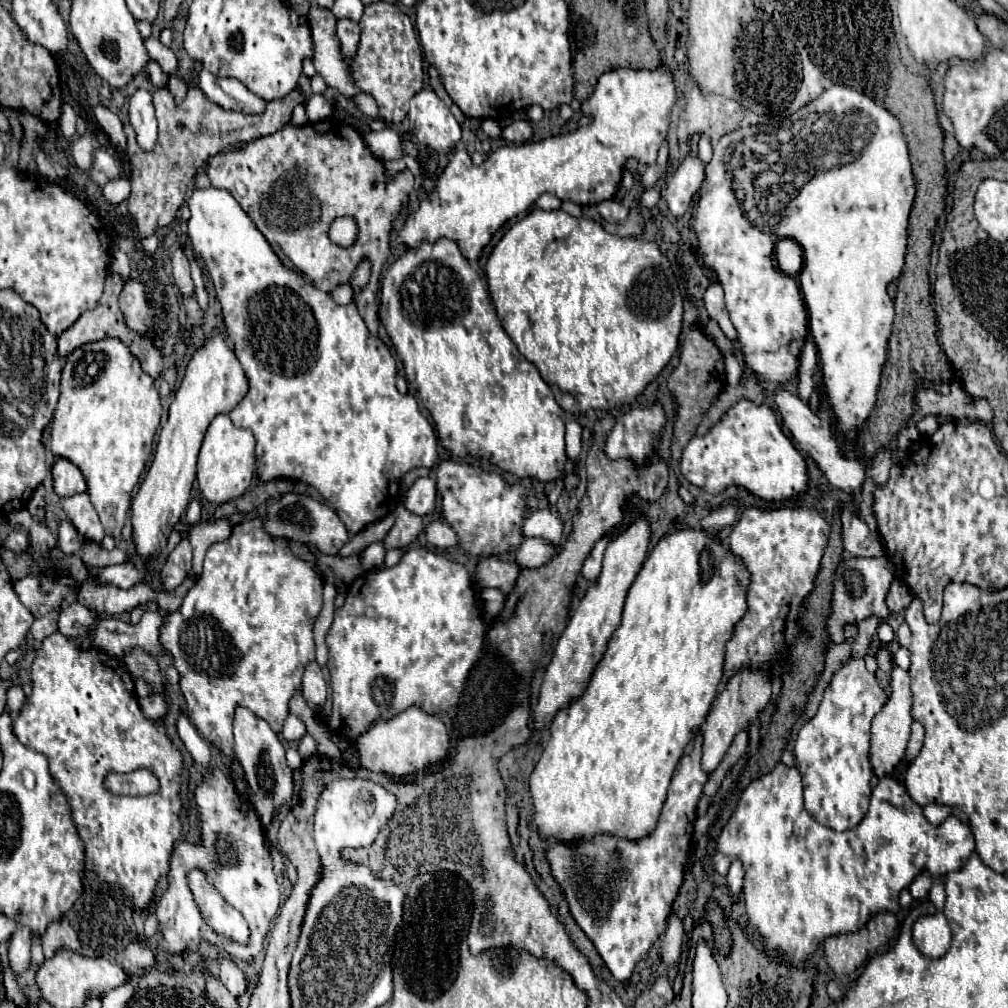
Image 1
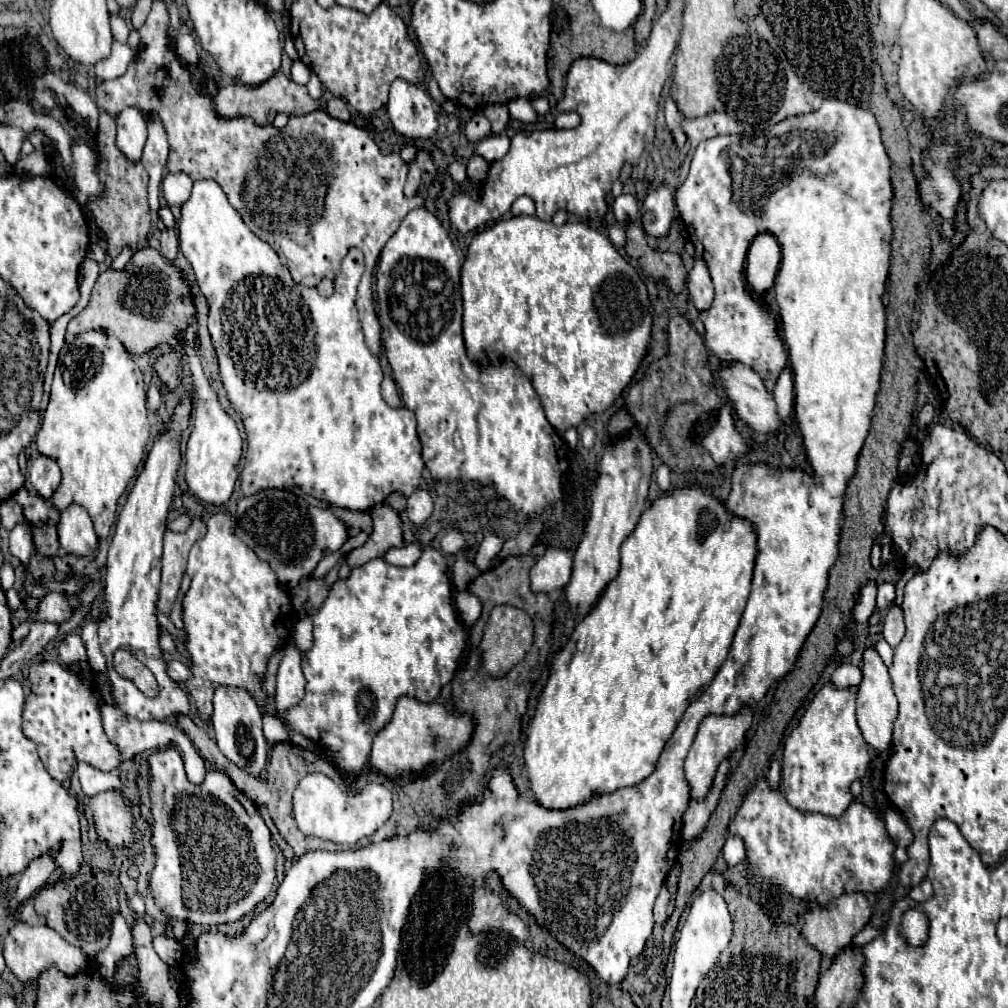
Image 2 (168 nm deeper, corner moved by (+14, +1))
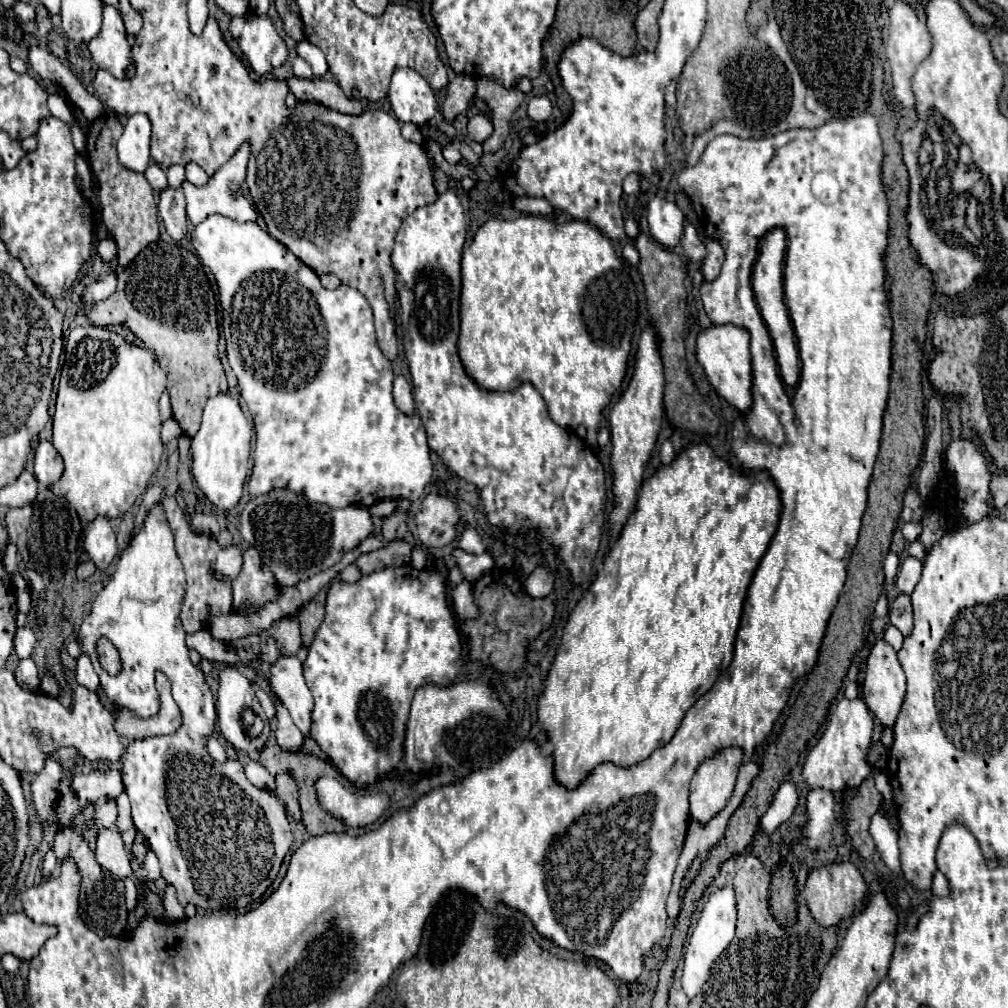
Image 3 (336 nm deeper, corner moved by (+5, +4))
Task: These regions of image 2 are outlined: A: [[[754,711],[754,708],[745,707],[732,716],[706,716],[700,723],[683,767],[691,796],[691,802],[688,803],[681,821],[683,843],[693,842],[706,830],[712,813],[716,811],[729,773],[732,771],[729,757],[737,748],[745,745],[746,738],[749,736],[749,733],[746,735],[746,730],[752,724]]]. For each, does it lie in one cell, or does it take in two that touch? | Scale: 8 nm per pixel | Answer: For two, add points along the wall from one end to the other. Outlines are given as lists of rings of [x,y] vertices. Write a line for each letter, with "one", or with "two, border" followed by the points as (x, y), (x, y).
A: two, border (728, 759), (724, 759), (717, 766), (706, 796), (702, 800), (691, 801)

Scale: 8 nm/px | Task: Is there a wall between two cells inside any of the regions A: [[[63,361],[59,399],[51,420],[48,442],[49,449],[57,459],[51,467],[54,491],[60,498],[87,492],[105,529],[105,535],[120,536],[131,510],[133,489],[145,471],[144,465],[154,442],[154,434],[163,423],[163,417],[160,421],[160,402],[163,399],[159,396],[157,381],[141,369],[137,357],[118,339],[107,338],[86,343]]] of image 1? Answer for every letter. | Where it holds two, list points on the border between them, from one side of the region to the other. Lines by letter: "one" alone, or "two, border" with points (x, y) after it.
A: two, border (56, 458), (67, 458), (81, 472), (87, 485), (87, 491)

